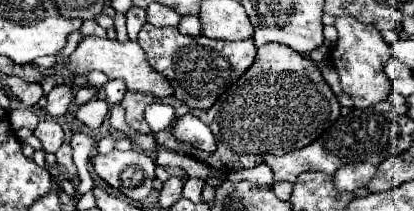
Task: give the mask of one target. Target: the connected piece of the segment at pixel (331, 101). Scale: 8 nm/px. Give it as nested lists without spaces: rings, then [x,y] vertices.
[[[263,44],[257,48],[253,66],[233,86],[229,86],[209,110],[187,108],[183,102],[175,100],[175,96],[159,100],[145,92],[127,92],[121,102],[125,108],[125,122],[141,134],[151,134],[151,128],[143,118],[143,108],[153,102],[171,104],[177,118],[193,114],[201,122],[209,124],[217,142],[217,150],[213,154],[191,148],[183,150],[181,142],[173,138],[171,128],[155,134],[157,144],[171,152],[193,156],[223,174],[239,168],[255,168],[263,164],[265,154],[287,154],[315,142],[337,120],[341,108],[337,96],[325,82],[321,68],[285,44]]]

